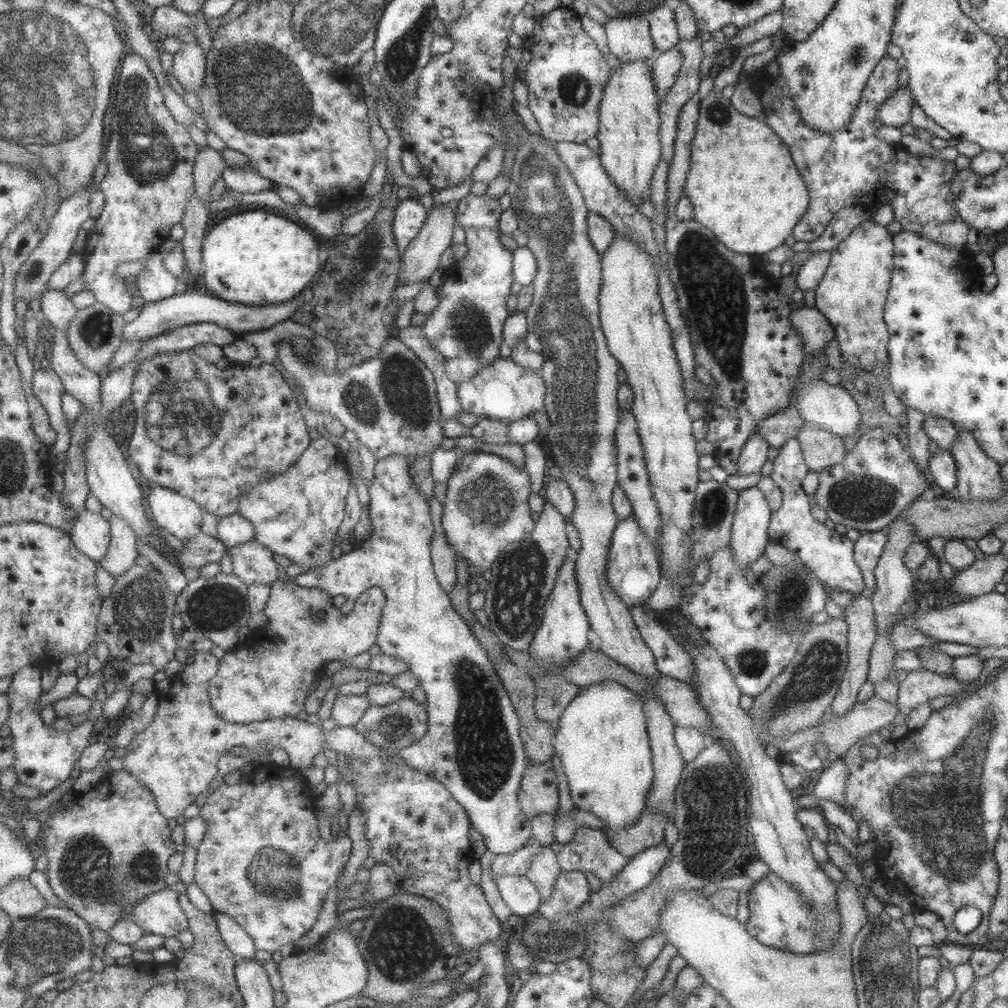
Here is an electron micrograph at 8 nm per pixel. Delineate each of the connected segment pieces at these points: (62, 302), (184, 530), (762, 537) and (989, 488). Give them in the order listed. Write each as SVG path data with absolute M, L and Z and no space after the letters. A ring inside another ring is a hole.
M49 289L41 298L41 311L44 320L51 324L57 333L68 334L79 309L63 289Z
M152 485L151 489L148 504L158 526L181 540L197 536L201 531L204 508L175 489L163 485Z
M751 486L738 491L729 544L731 544L733 560L739 568L747 568L752 562L755 562L770 542L768 539L768 524L771 511L763 492L759 488Z
M959 430L950 454L956 465L955 498L960 501L1001 498L1007 483L999 475L1000 466L983 453L969 431Z

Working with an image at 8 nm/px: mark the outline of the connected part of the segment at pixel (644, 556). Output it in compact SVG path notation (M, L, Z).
M633 514L625 520L619 520L612 534L612 544L609 546L608 558L605 559L605 582L617 594L617 598L629 607L635 604L645 606L660 581L659 564L656 552L645 538L645 530L637 524Z

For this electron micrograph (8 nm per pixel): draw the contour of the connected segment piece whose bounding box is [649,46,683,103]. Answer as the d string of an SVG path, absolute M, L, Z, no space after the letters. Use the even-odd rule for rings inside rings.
M675 46L661 52L657 52L649 62L651 77L655 81L657 102L661 103L665 91L675 83L683 55Z

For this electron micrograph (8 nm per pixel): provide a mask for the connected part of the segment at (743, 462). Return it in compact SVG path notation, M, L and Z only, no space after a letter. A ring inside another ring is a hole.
M755 426L751 436L742 445L740 456L737 456L734 462L737 467L736 474L745 476L759 473L766 461L767 449L769 444L763 440L761 434L757 434L757 426Z

